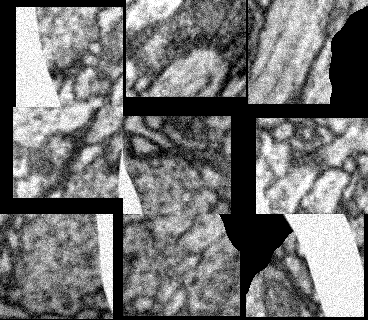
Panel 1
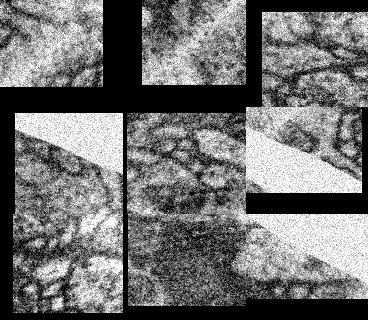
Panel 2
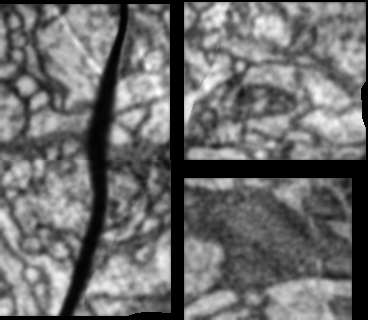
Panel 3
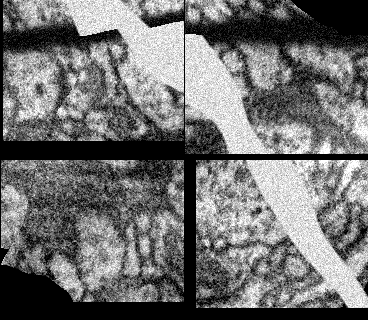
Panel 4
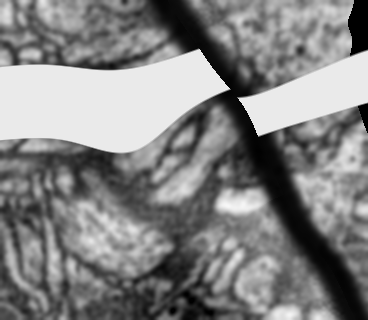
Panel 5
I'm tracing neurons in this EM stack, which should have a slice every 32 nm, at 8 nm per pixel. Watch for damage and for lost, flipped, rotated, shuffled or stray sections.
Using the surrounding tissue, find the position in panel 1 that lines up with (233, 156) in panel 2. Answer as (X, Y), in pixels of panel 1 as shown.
(135, 15)

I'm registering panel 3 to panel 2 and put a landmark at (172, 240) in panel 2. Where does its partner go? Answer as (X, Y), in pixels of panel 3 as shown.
(300, 259)

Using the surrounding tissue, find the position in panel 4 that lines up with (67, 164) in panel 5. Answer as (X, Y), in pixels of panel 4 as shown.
(322, 141)

